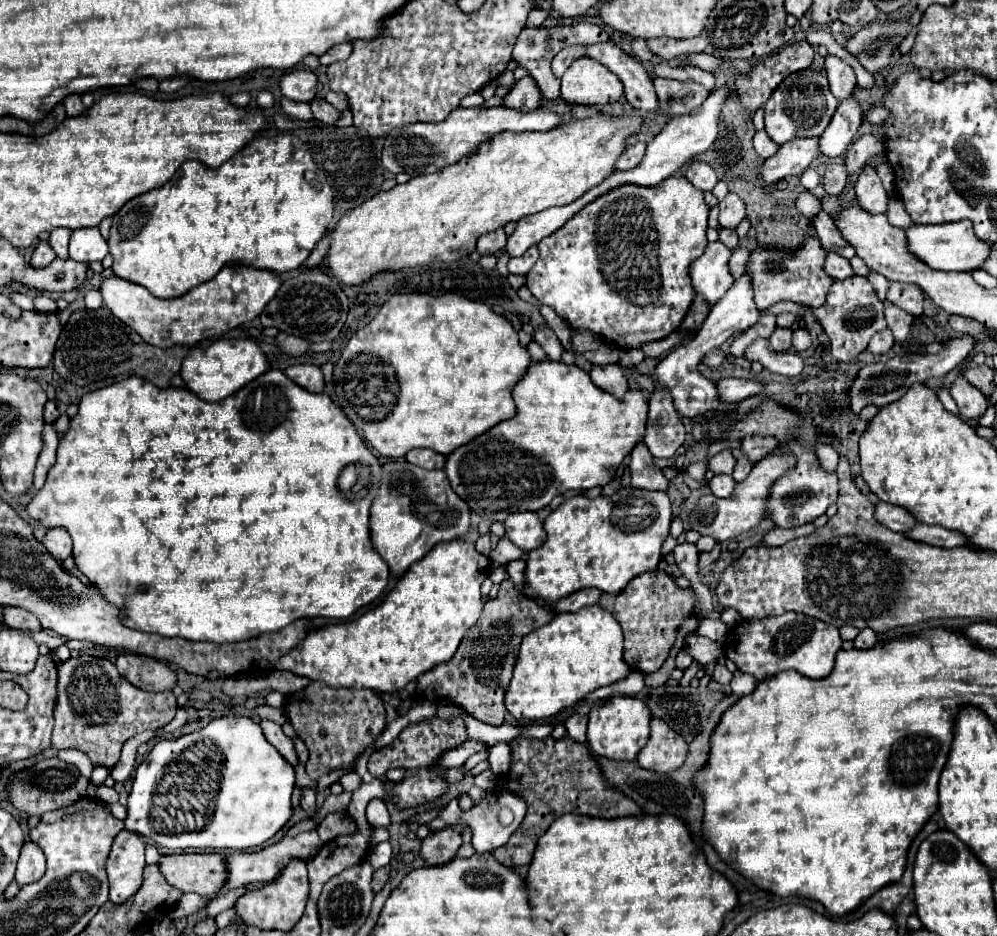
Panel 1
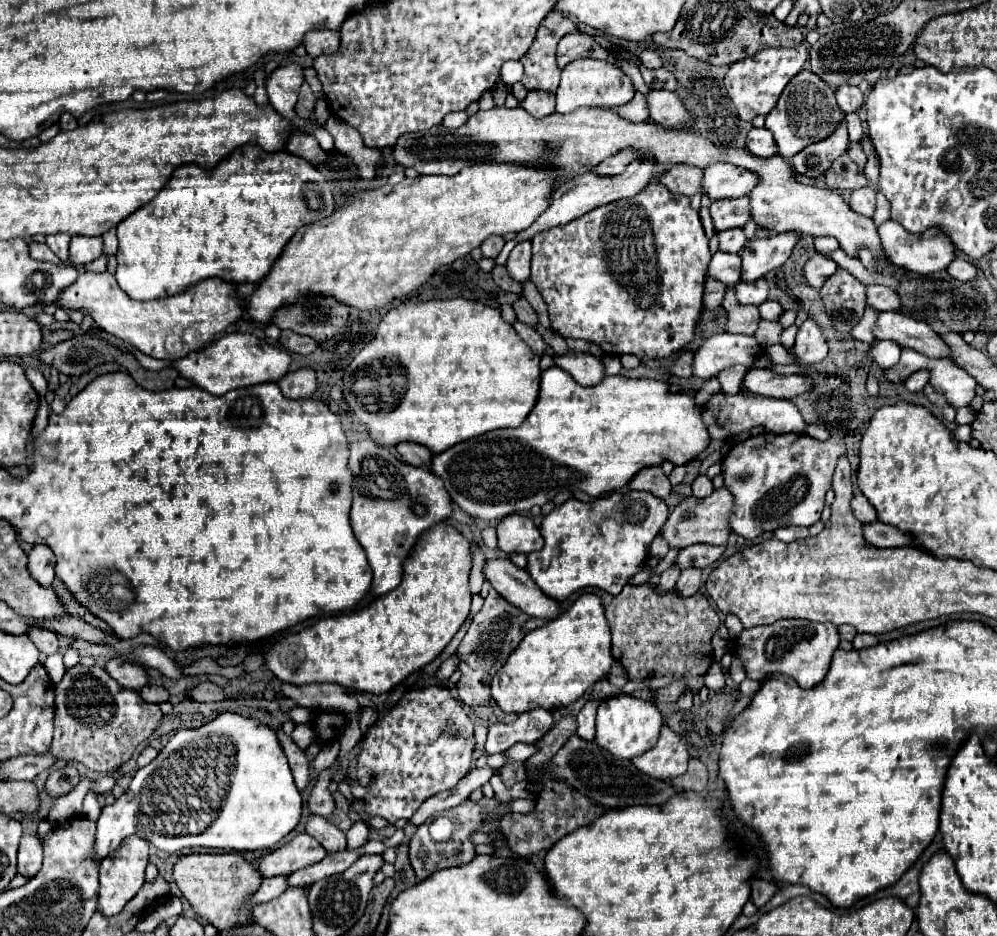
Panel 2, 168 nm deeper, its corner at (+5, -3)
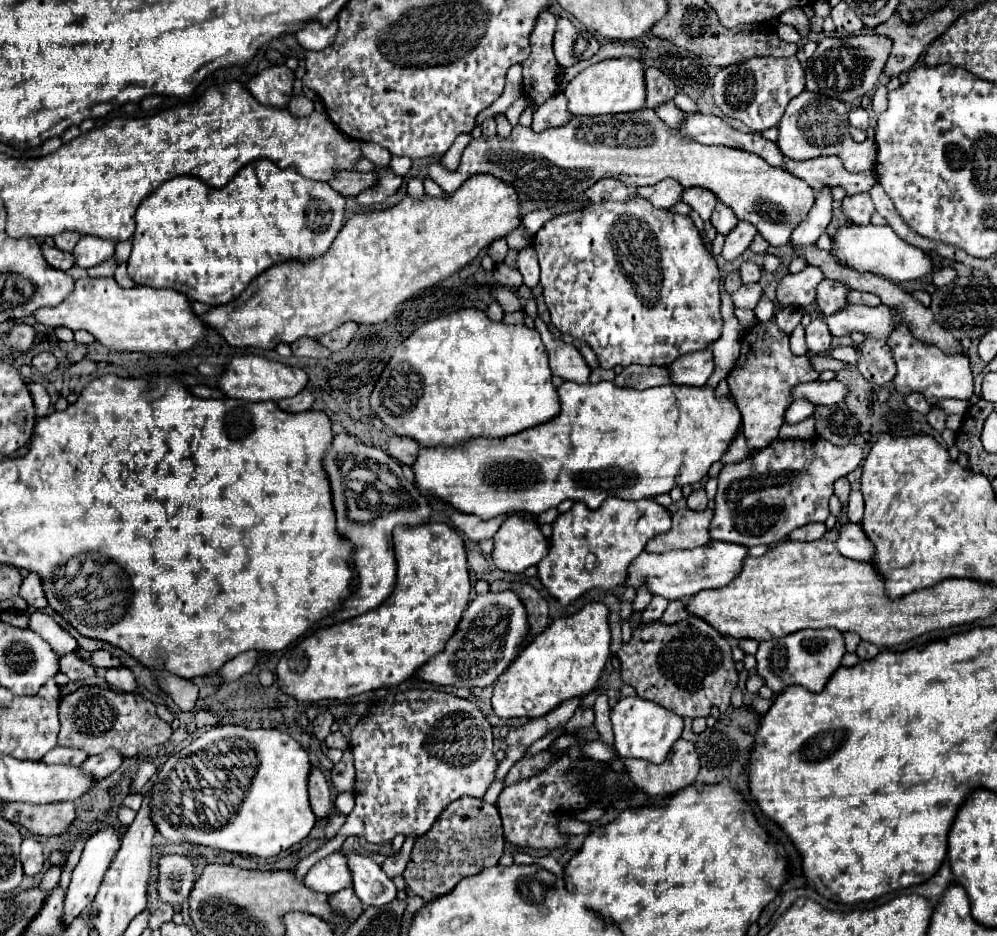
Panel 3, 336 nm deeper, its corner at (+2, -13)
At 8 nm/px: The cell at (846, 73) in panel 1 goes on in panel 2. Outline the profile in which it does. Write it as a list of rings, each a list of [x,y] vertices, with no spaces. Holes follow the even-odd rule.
[[[842,84],[842,86],[836,88],[836,102],[838,102],[842,112],[846,112],[846,114],[848,112],[856,112],[864,104],[864,94],[860,92],[858,86]]]

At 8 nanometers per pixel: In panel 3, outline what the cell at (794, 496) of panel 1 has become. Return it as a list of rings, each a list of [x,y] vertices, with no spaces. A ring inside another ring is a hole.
[[[823,438],[815,440],[775,440],[767,448],[753,452],[747,460],[739,464],[725,464],[719,474],[719,488],[715,496],[713,520],[709,532],[713,540],[735,542],[747,548],[759,544],[777,544],[785,540],[795,528],[801,528],[809,522],[825,522],[829,518],[829,498],[833,496],[833,484],[837,478],[847,476],[853,468],[859,466],[863,450],[859,446],[839,448]]]

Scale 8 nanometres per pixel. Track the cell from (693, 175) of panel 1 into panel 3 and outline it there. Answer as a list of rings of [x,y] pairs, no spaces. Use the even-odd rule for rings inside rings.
[[[661,180],[659,184],[643,186],[635,190],[639,198],[649,200],[655,208],[671,208],[673,204],[681,202],[681,192],[683,192],[683,186],[675,184],[675,180]]]

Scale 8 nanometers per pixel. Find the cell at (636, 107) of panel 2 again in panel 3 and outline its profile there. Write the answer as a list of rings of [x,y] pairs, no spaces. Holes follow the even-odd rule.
[[[667,102],[667,104],[663,104],[663,106],[659,106],[657,110],[657,116],[667,124],[667,126],[671,126],[671,128],[679,128],[679,124],[683,122],[683,110],[681,108],[677,108],[673,102]]]

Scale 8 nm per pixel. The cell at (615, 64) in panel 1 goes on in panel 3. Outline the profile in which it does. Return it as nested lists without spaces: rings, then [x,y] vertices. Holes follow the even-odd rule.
[[[687,114],[683,128],[679,130],[683,136],[691,138],[699,144],[715,144],[715,146],[731,146],[745,152],[753,152],[761,156],[771,166],[783,166],[785,156],[779,152],[779,146],[775,142],[765,140],[761,134],[755,132],[739,132],[731,128],[727,122],[723,122],[719,116],[705,116],[705,114]]]

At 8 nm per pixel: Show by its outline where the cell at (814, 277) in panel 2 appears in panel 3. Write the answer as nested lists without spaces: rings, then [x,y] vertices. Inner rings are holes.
[[[805,266],[797,274],[787,274],[777,284],[779,306],[801,306],[807,308],[815,304],[815,286],[823,280],[823,272],[815,266]]]

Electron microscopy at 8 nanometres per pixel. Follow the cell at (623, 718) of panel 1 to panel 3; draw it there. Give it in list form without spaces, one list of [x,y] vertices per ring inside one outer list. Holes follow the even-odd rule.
[[[639,696],[631,698],[621,698],[613,708],[611,708],[611,722],[615,730],[615,748],[621,756],[625,758],[641,758],[653,764],[661,764],[675,740],[683,732],[683,718],[677,716],[675,712],[655,704],[647,702]]]

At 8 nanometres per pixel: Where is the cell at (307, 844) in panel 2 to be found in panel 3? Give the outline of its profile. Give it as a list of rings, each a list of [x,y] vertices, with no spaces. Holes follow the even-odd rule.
[[[341,852],[329,854],[319,860],[305,876],[305,884],[315,892],[335,894],[347,886],[351,886],[351,874],[347,868],[347,858]]]

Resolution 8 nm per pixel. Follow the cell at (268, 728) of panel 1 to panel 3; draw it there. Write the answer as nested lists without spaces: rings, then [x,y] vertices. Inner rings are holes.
[[[313,768],[311,776],[309,776],[309,800],[311,800],[313,814],[319,820],[325,820],[325,818],[337,814],[337,808],[331,800],[329,784],[327,784],[327,780],[319,768]]]

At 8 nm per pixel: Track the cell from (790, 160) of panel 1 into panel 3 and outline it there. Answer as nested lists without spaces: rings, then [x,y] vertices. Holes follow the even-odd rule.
[[[685,188],[681,200],[683,200],[687,206],[691,206],[703,220],[709,220],[711,212],[713,212],[713,206],[715,206],[715,202],[717,202],[715,194],[707,192],[707,190],[703,190],[703,188]]]

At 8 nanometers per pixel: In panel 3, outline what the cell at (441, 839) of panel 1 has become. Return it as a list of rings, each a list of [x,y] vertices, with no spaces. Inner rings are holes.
[[[463,796],[451,802],[441,812],[437,822],[425,836],[415,840],[403,878],[417,896],[421,896],[425,902],[431,902],[451,892],[461,878],[473,876],[483,868],[495,866],[503,856],[503,848],[505,838],[497,808],[493,804],[483,802],[481,798]]]

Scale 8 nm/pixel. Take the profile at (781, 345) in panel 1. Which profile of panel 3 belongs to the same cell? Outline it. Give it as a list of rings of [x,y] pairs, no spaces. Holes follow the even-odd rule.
[[[801,324],[791,332],[791,352],[797,356],[803,356],[809,352],[805,344],[805,328]]]

